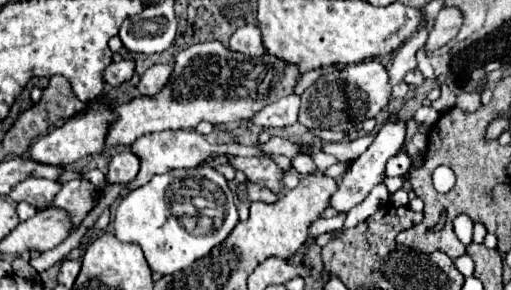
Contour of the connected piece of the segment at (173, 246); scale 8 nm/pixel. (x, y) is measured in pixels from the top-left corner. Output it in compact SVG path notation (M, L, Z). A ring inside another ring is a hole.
M204 164L192 170L170 170L170 174L158 174L146 186L140 186L124 196L114 214L114 234L120 242L138 244L152 272L174 274L188 268L194 260L206 256L214 246L218 246L232 232L236 222L238 212L234 212L234 194L230 192L224 176ZM202 180L214 182L214 186L218 188L218 200L208 200L208 222L196 220L196 226L184 226L174 214L172 192L176 186L202 190Z

